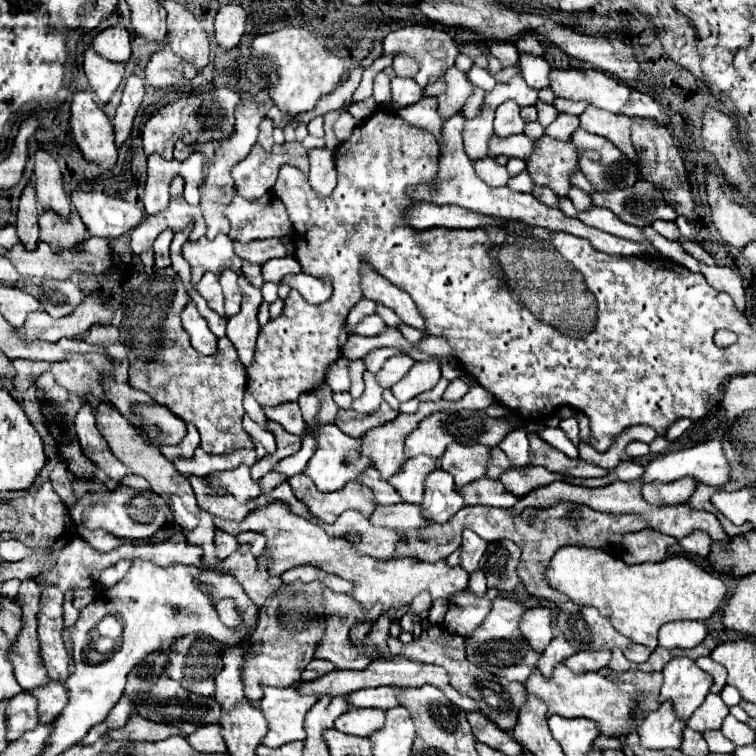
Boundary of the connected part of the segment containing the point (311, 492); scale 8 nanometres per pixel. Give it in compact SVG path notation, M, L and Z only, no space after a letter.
M305 473L293 475L287 481L295 497L303 501L307 509L323 523L335 523L335 519L347 509L361 511L369 517L369 513L373 513L377 507L377 503L373 501L371 489L355 481L351 481L349 485L333 493L321 493Z

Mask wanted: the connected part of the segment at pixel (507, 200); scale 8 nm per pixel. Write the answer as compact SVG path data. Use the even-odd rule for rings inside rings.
M461 113L449 117L443 123L445 147L443 147L443 153L439 157L439 177L433 185L427 185L425 189L417 189L417 201L431 201L431 203L439 203L439 205L447 205L447 203L451 205L453 203L453 205L459 205L459 207L465 207L465 209L471 209L471 211L477 211L483 215L491 215L491 217L499 217L499 219L517 219L517 221L525 221L529 225L539 225L539 227L551 229L551 231L563 231L563 233L587 239L597 251L607 253L607 255L643 255L647 251L645 245L639 245L639 243L609 235L605 231L587 227L579 219L565 217L559 209L553 209L553 207L539 203L531 193L517 193L509 187L493 189L493 187L485 185L477 177L471 159L463 151L463 137L461 137L463 125L465 125L465 117Z

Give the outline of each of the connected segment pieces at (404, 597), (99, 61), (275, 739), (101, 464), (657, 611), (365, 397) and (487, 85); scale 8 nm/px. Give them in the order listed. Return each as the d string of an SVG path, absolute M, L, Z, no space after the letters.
M271 501L263 505L261 509L253 509L243 521L236 523L214 517L213 522L217 529L238 531L240 527L263 527L263 535L267 537L267 547L273 551L269 561L269 573L285 573L291 567L311 563L315 567L323 567L327 573L335 573L343 579L355 581L355 589L351 597L363 603L363 607L371 607L375 601L381 601L385 605L385 611L393 605L405 605L411 603L419 593L427 591L433 599L443 597L449 599L453 593L465 589L465 581L469 579L469 573L465 569L449 569L445 561L437 563L421 563L415 559L397 559L397 561L377 561L367 555L359 555L357 549L343 539L335 537L331 539L319 523L313 523L311 519L305 519L291 511L291 507L285 501Z
M89 45L83 53L83 69L91 83L91 89L97 93L97 99L101 103L107 103L123 79L123 63L113 63L97 55Z
M301 683L283 689L263 685L263 699L259 701L259 707L269 723L263 745L277 749L295 739L303 741L303 715L315 705L317 699L317 695L301 693Z
M85 403L75 415L75 433L81 443L83 453L111 479L121 481L127 475L127 467L111 453L105 437L99 433L95 423L95 413L89 403Z
M565 547L555 553L547 569L549 585L579 605L593 605L625 637L649 649L657 647L657 631L671 621L705 621L727 595L727 583L715 571L705 571L685 555L667 557L659 563L627 565L625 561L589 547Z
M365 371L363 379L365 379L365 391L359 399L353 401L353 409L359 413L373 413L383 401L383 397L381 397L383 387L379 385L379 381L375 379L375 373L371 373L371 371Z
M473 65L473 67L467 71L467 79L469 79L473 85L477 85L477 87L481 87L481 89L485 89L485 91L493 91L493 87L497 85L495 79L487 73L487 69L477 67L477 65Z

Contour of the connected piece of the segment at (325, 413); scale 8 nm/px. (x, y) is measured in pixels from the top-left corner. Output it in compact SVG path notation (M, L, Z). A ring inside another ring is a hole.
M325 397L323 401L321 401L321 413L319 413L319 423L333 423L335 421L335 415L337 415L337 405L335 405L335 401L331 399L331 397Z

